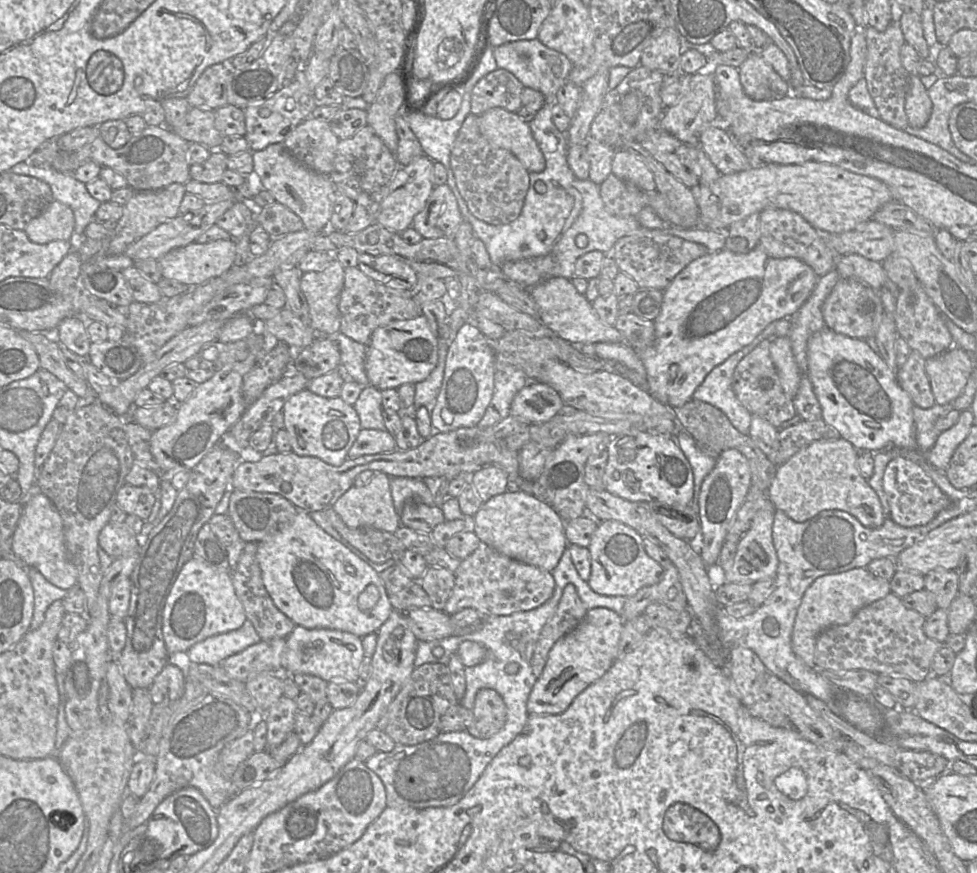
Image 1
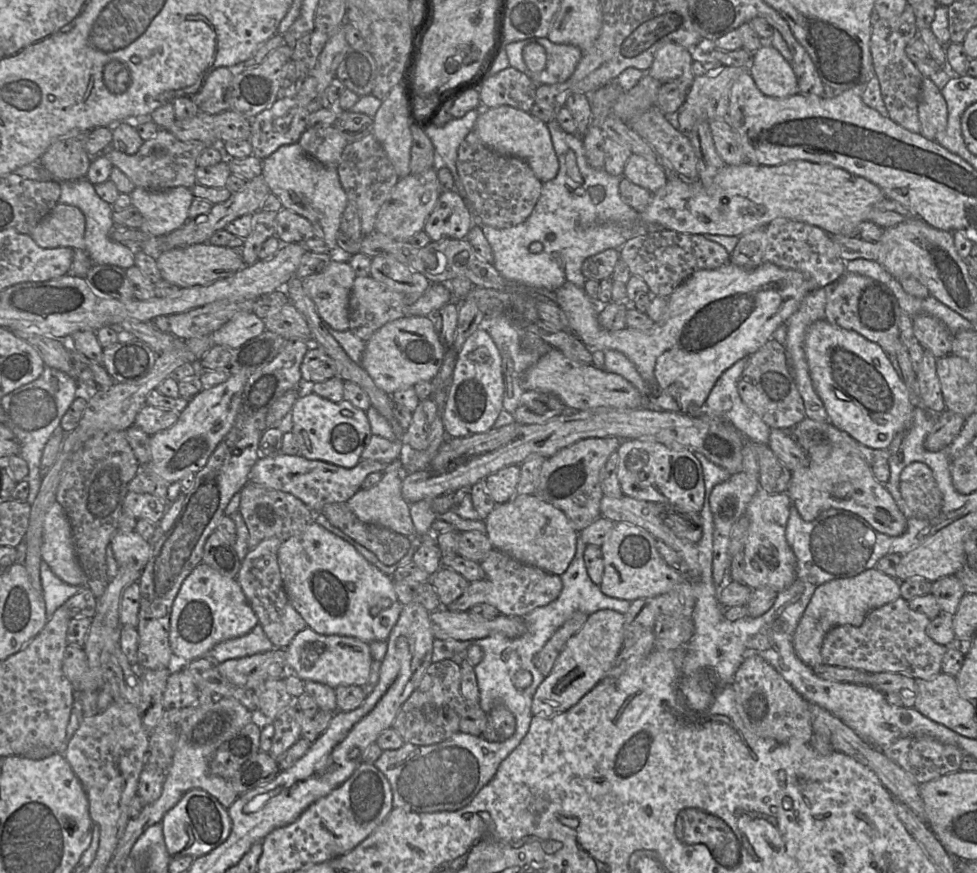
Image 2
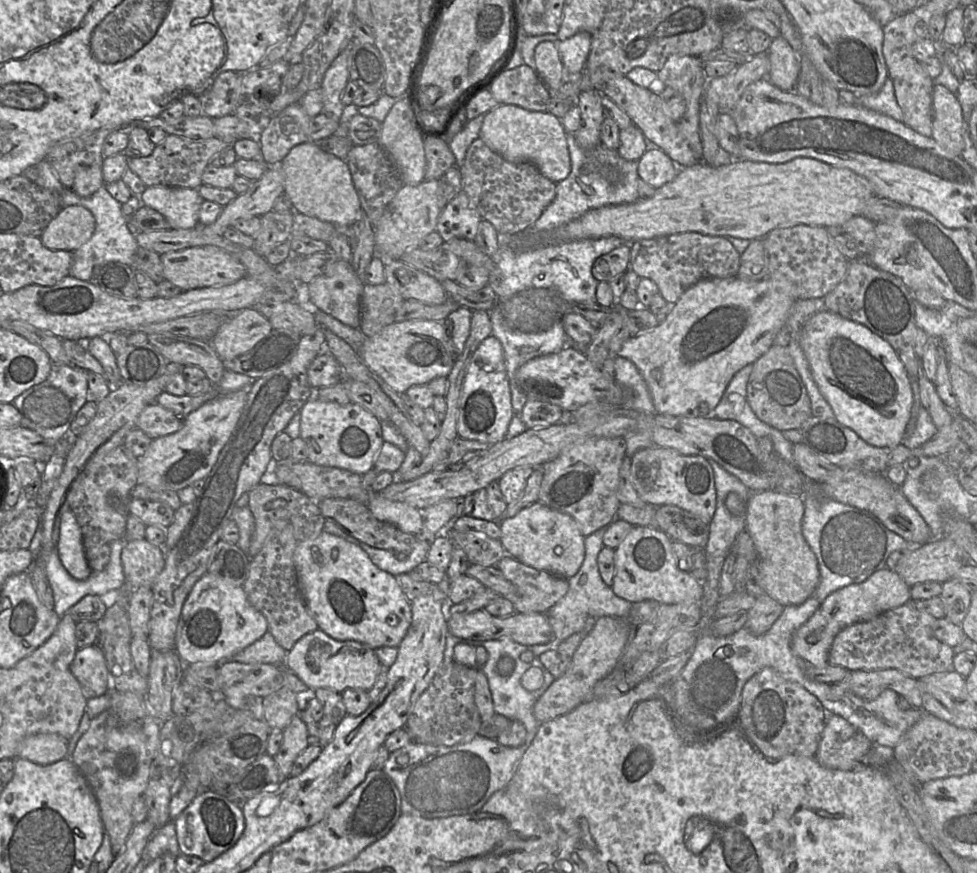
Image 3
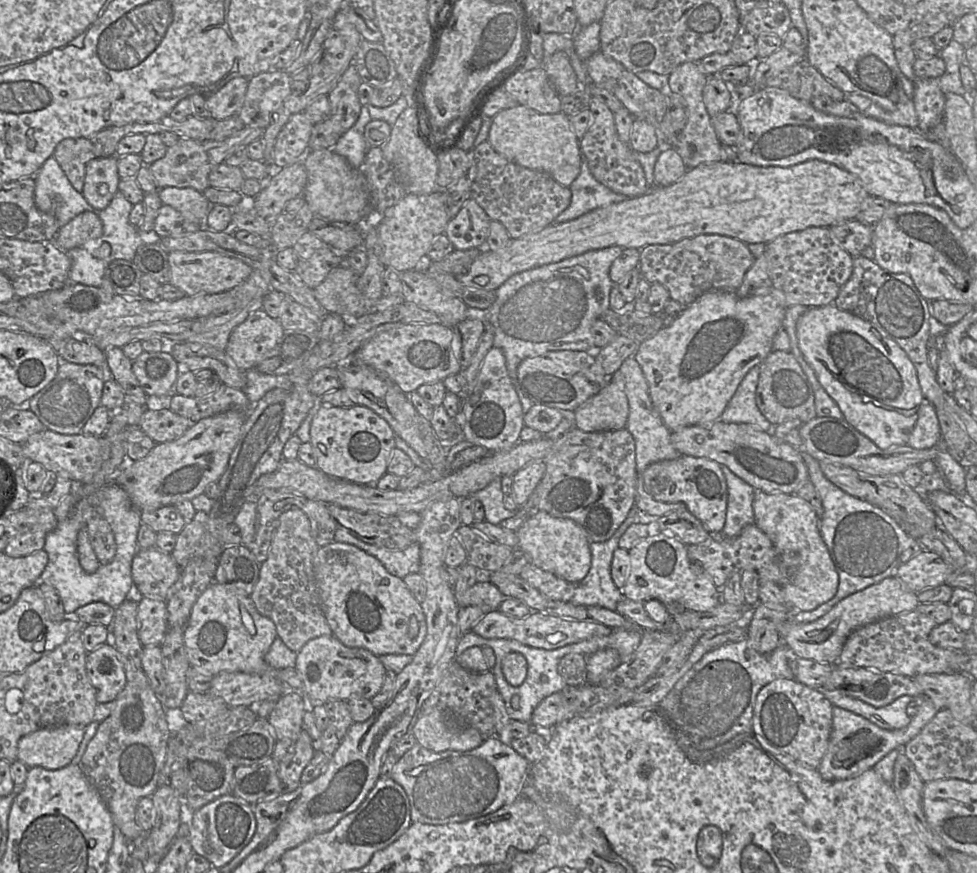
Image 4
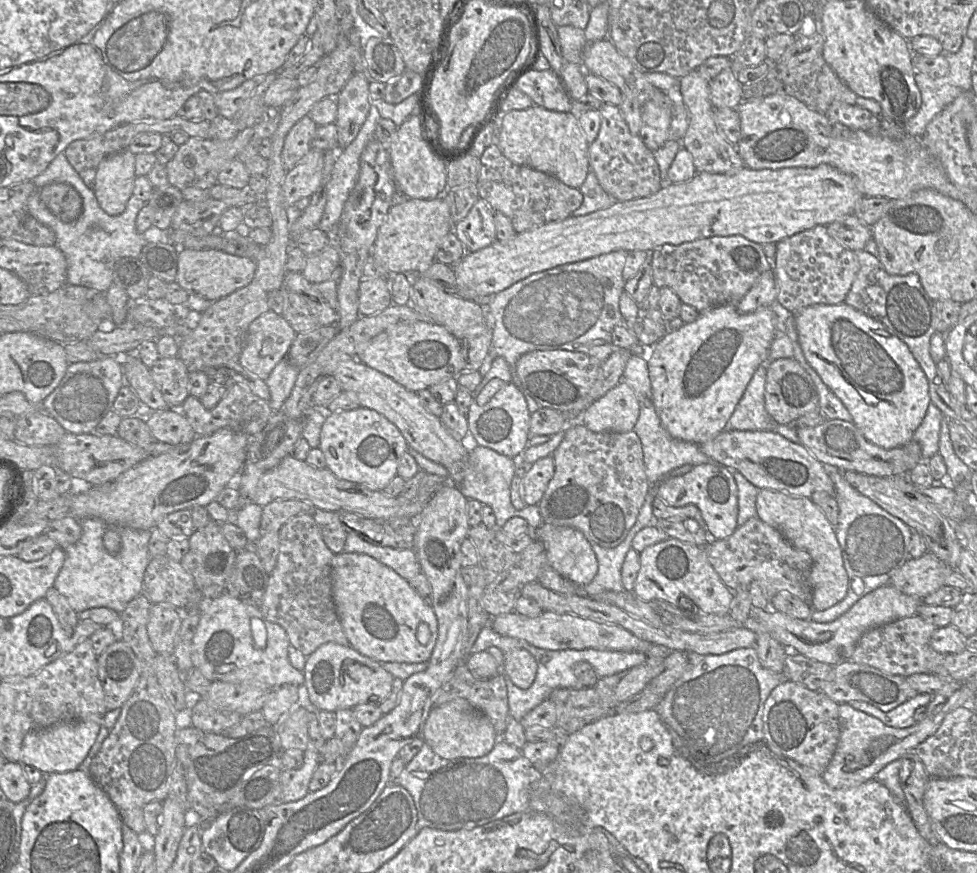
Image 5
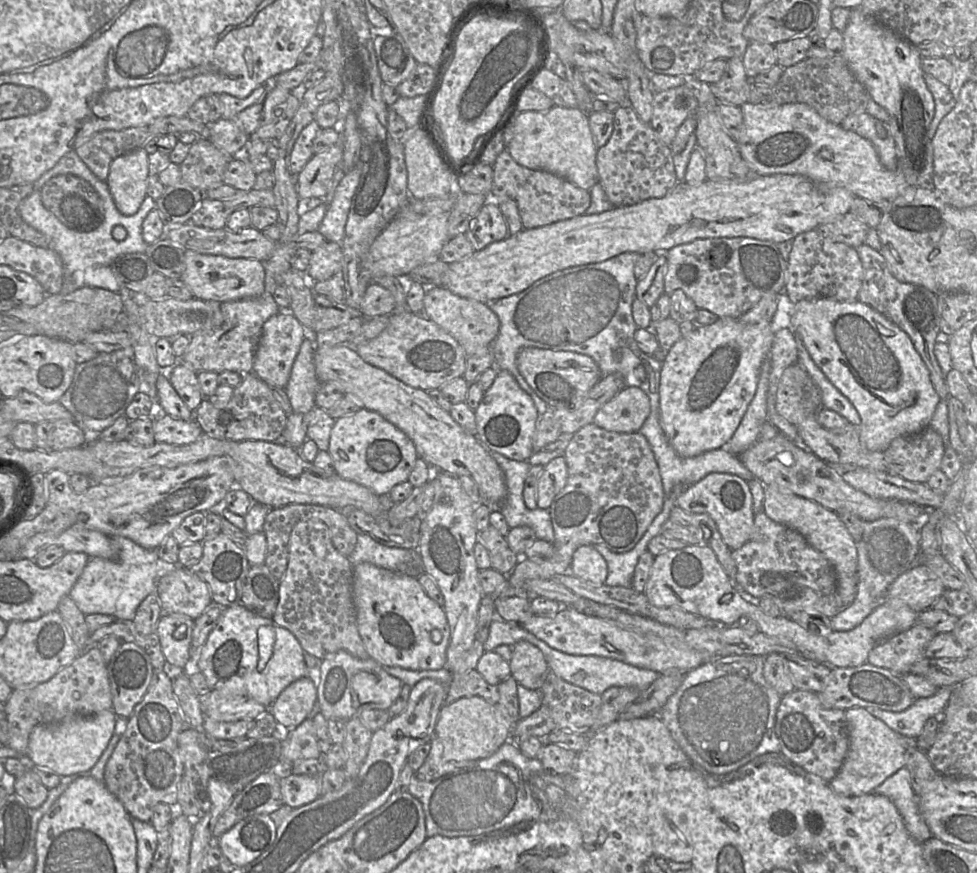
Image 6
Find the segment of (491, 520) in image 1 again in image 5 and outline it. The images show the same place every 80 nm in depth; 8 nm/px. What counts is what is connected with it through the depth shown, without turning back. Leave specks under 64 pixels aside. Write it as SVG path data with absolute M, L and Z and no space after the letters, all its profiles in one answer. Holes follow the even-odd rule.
M546 522L532 530L534 539L544 545L550 569L577 585L584 586L594 579L598 572L597 557L592 544L582 532L571 527L555 526Z

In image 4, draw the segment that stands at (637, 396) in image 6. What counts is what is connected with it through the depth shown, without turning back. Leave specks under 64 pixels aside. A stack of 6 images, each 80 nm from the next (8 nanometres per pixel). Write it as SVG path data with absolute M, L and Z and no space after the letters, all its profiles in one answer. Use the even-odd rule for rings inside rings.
M619 370L607 378L602 390L574 412L574 427L585 432L626 428L629 402L625 380Z

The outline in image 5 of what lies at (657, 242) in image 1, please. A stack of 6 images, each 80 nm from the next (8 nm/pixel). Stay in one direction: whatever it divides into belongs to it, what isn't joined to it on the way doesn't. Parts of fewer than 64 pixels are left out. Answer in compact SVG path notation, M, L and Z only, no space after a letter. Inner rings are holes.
M739 235L702 238L680 245L663 245L649 253L648 261L652 267L654 286L672 289L683 304L695 307L699 312L721 305L737 307L760 276L772 271L772 261L767 258L763 245Z

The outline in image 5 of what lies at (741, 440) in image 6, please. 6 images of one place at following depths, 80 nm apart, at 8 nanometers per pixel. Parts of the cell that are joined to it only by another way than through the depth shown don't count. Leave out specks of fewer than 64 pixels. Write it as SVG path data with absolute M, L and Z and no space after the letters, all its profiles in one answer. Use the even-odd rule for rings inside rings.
M766 364L753 374L745 392L727 422L726 429L775 432L775 424L765 409Z

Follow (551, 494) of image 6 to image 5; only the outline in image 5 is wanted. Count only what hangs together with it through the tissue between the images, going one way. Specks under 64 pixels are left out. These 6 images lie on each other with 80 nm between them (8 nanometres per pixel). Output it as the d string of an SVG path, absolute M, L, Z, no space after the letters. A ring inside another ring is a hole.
M552 456L541 458L530 465L520 482L522 500L527 505L538 505L554 473L555 463Z

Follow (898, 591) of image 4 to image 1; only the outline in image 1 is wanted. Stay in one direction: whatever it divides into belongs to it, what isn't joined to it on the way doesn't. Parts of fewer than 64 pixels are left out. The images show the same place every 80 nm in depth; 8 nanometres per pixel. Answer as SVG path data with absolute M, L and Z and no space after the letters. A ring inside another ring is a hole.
M856 568L817 578L804 593L797 611L791 635L793 652L804 664L814 668L816 640L822 631L831 626L850 623L862 608L890 593L890 581L874 576L866 568Z

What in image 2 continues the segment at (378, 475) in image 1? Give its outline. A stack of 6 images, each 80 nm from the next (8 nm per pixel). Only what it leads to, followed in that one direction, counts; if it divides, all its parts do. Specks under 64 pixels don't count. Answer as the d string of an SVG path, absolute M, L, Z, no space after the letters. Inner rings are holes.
M398 460L389 464L382 479L370 489L360 489L347 502L349 509L364 523L388 528L401 535L414 538L418 536L410 515L410 503L401 495L402 473Z

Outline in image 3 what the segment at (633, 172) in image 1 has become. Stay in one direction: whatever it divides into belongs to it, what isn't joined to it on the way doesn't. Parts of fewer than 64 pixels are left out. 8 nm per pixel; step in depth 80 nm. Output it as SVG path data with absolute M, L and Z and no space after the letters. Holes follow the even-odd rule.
M649 148L638 160L637 173L655 189L672 181L680 168L660 149Z

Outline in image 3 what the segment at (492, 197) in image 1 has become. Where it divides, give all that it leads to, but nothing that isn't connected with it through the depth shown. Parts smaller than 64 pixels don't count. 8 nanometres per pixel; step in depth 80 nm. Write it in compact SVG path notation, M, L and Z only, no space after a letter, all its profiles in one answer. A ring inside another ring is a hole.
M481 139L467 149L459 171L463 191L480 214L503 236L525 235L555 198L556 183L528 162L512 163L492 151Z

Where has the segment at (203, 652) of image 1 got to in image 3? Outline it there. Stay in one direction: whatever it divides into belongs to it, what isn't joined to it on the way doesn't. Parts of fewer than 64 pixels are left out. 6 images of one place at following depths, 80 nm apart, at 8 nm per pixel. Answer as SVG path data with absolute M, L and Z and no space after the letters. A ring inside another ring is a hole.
M269 633L237 653L231 660L246 664L265 663L286 668L287 651Z

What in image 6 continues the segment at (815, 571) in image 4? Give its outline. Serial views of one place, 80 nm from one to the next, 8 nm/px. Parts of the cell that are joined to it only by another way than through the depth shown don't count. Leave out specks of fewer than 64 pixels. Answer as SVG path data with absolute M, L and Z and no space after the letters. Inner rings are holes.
M776 485L766 486L763 511L771 520L798 531L813 548L831 562L836 572L836 593L841 609L851 604L856 597L859 582L857 546L838 514L815 501L785 491Z

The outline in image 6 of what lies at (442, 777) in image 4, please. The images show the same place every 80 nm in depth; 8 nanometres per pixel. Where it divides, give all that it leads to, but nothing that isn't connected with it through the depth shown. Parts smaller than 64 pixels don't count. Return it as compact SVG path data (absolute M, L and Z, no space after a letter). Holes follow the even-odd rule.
M437 737L431 739L430 752L412 777L408 792L416 797L423 806L428 837L472 836L490 832L540 817L542 808L530 789L531 776L543 770L537 759L528 758L510 738L494 753L479 760L453 761L443 757L443 746Z

